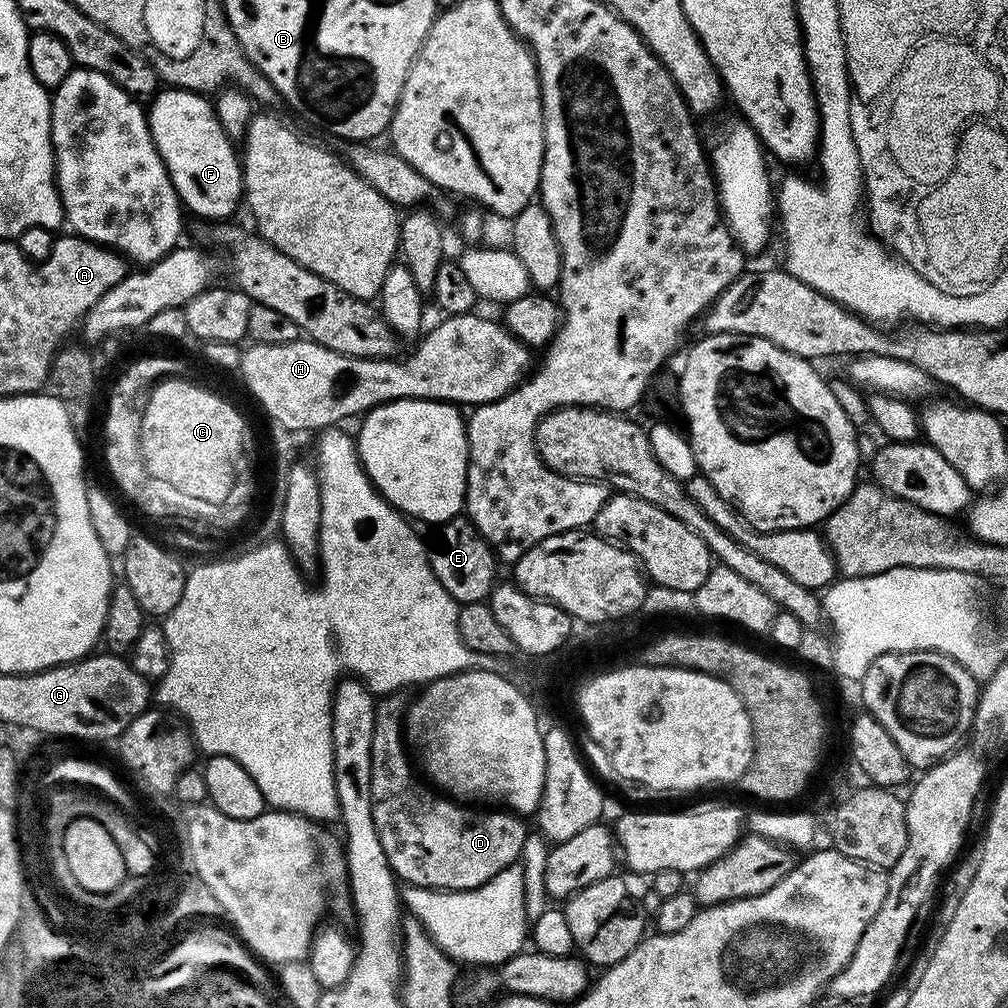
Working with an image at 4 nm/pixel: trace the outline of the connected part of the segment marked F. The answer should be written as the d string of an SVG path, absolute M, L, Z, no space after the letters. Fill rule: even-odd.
M165 87L151 97L147 105L146 115L148 129L152 135L152 146L158 150L164 171L172 179L172 185L178 195L180 203L189 213L201 216L207 222L224 222L236 212L236 203L241 203L244 191L244 170L241 157L238 155L237 145L227 136L226 130L218 122L215 107L208 104L203 95L190 92L186 88Z

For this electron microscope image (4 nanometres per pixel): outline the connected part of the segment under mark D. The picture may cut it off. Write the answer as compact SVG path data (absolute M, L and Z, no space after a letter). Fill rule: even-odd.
M388 694L377 703L376 721L374 722L374 742L370 742L370 798L372 799L372 817L374 818L374 826L378 830L378 838L382 842L382 850L388 859L388 865L392 868L392 874L396 877L397 881L404 883L405 880L405 885L414 888L437 888L440 892L461 892L462 890L470 890L471 888L482 886L486 882L490 882L490 878L494 878L494 874L513 867L513 865L521 859L524 851L524 843L530 831L529 825L524 825L523 822L520 821L523 819L511 810L488 810L492 812L479 812L479 810L476 809L479 807L465 806L463 803L457 802L455 799L433 790L423 779L420 781L419 778L416 777L416 772L412 769L412 764L408 761L407 754L404 753L406 744L404 729L402 727L402 717L406 711L406 700L403 700L402 697L403 695L400 694Z

